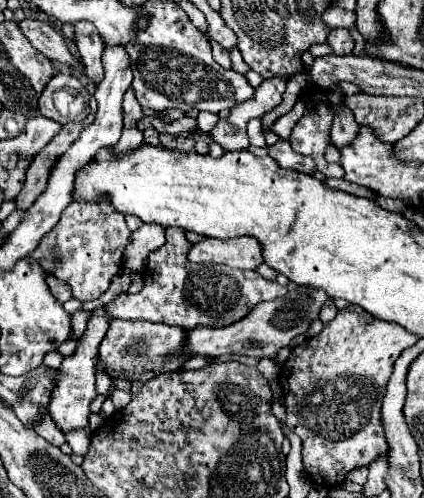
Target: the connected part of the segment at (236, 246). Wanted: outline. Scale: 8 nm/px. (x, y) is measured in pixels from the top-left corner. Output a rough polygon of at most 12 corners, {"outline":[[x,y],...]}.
{"outline":[[203,237],[189,261],[255,269],[263,263],[253,237]]}

